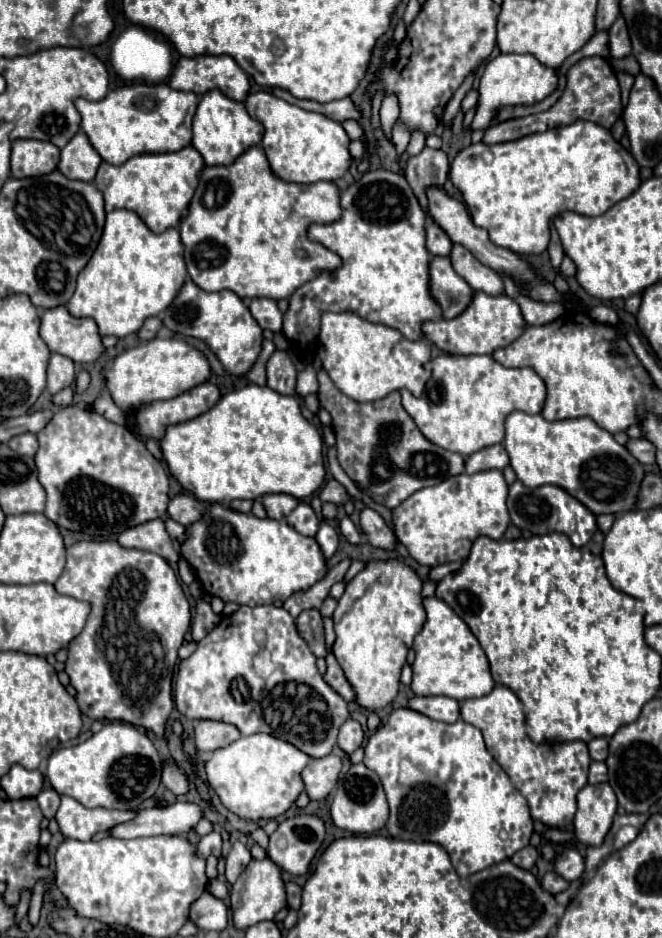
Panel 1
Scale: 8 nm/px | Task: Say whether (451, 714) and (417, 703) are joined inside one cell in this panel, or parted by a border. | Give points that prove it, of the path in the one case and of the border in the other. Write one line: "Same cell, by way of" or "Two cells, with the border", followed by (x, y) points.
Same cell, by way of (445, 707), (431, 702)

